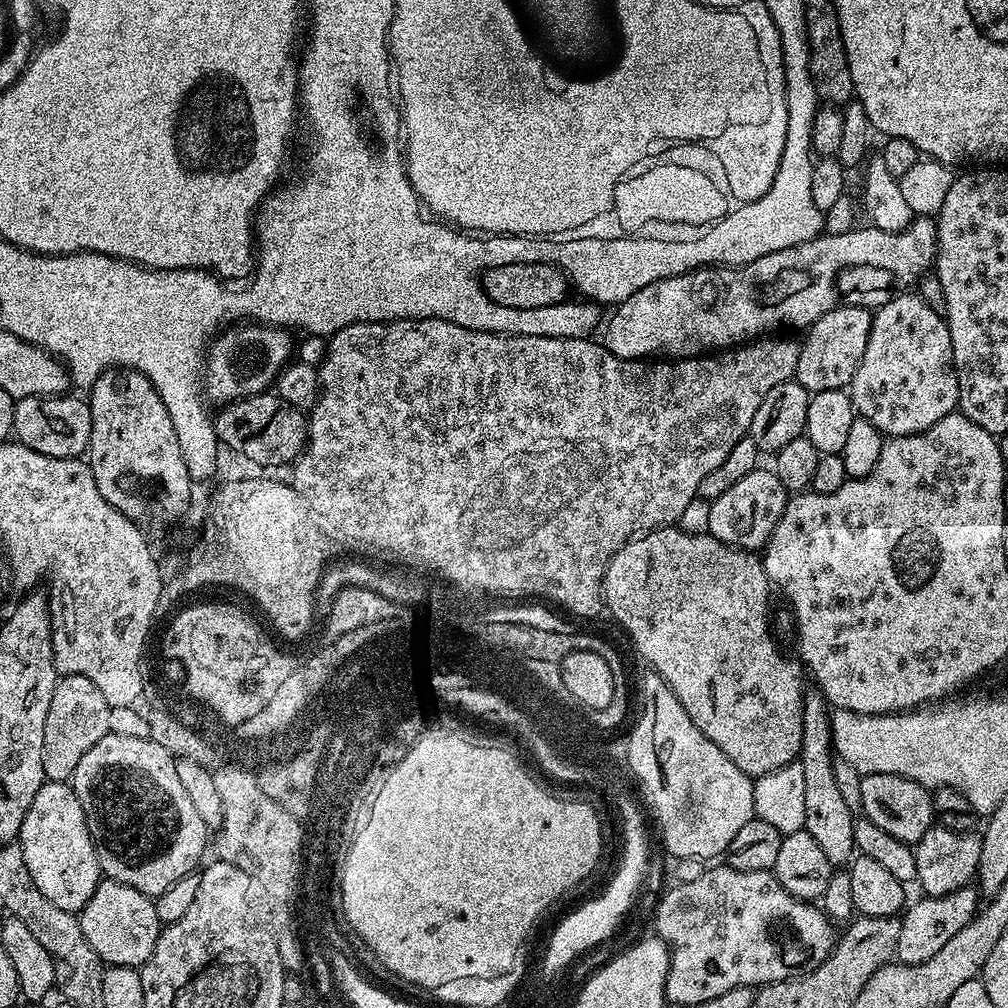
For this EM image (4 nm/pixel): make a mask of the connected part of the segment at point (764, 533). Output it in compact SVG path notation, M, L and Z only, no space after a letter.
M757 466L753 472L746 474L746 478L741 478L737 484L730 486L722 498L711 501L707 535L745 552L763 549L774 534L774 526L778 526L790 499L790 493L784 489L775 471L771 467L764 467Z

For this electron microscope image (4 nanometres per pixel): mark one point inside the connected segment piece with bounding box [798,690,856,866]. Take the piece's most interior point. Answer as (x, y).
(828, 820)

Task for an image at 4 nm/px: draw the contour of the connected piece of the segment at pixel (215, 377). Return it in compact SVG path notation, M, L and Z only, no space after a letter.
M244 322L239 326L228 326L211 341L206 353L206 363L202 373L202 388L209 401L217 400L217 405L231 404L233 400L244 400L247 396L256 396L269 391L275 385L282 369L288 367L294 356L294 340L285 329L265 326L255 322Z

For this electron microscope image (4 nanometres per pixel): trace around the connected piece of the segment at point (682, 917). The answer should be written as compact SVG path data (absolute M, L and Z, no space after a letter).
M721 866L721 868L709 867L698 878L694 878L694 882L677 883L675 887L670 889L664 897L661 898L660 896L654 908L654 922L656 918L654 932L670 949L666 986L664 987L664 998L669 1005L688 1004L688 1006L694 1006L698 1002L710 1002L710 998L718 998L718 994L726 994L726 990L763 986L774 982L782 982L783 980L793 980L796 976L805 976L806 973L812 972L818 966L822 966L822 962L826 962L826 958L832 952L832 948L838 939L837 929L832 929L835 928L833 921L828 919L823 907L807 900L799 900L794 894L790 894L776 881L776 877L771 871L743 872L727 866Z

